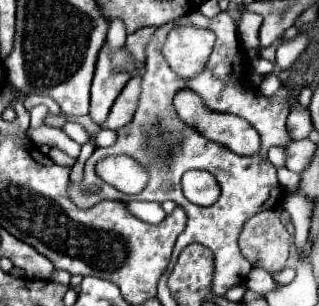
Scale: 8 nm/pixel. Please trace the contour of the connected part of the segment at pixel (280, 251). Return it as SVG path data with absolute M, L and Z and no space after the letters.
M267 209L251 217L239 237L243 257L253 265L265 269L269 275L283 271L293 251L293 237L279 221L279 209Z

